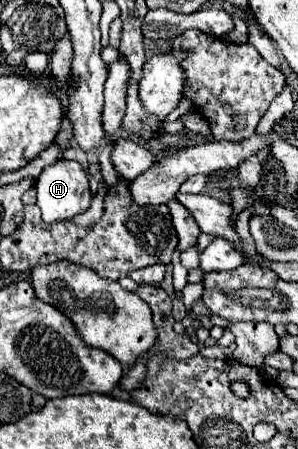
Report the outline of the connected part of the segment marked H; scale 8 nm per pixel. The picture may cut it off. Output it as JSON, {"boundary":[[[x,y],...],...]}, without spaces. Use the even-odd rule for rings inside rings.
{"boundary":[[[56,161],[50,167],[44,167],[36,181],[38,191],[38,207],[42,209],[42,221],[44,223],[58,223],[68,221],[74,215],[84,213],[92,203],[92,193],[88,187],[88,175],[76,161]]]}

